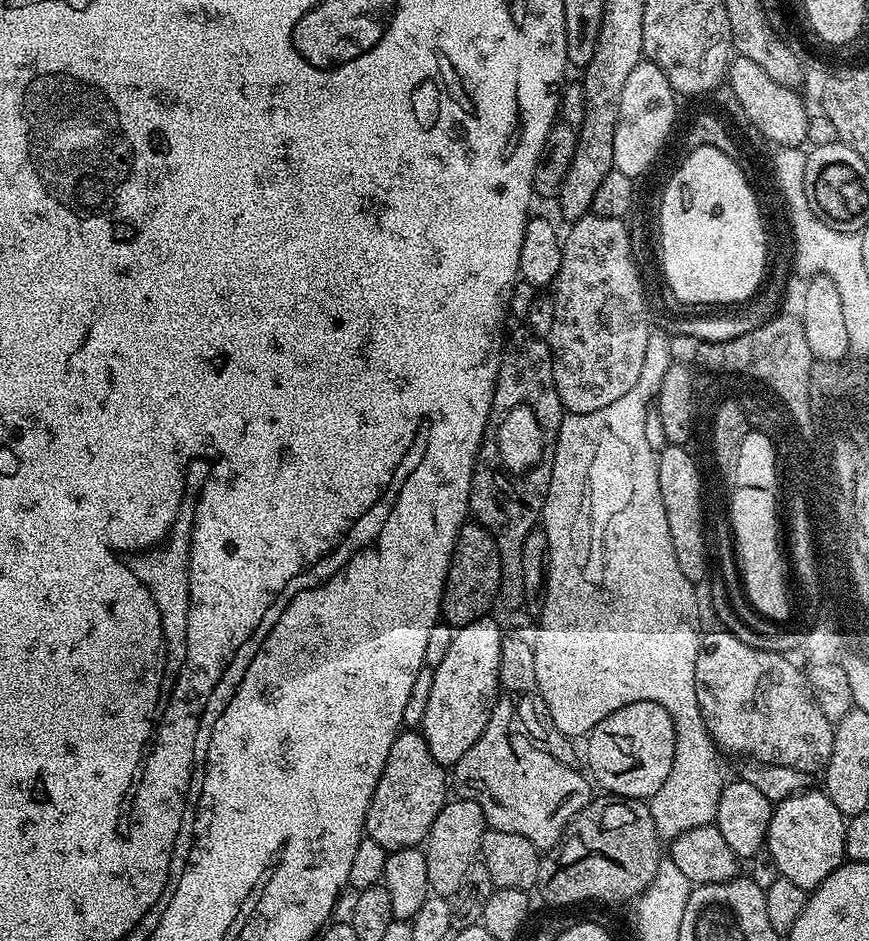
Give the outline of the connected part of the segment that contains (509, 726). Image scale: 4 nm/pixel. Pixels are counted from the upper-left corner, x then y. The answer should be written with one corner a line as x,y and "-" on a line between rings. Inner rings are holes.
508,698
497,699
493,706
490,722
486,722
486,730
482,730
482,738
478,738
478,742
474,742
474,746
470,746
470,750
466,750
466,754
462,754
462,758
451,769
454,792
459,799
473,800
482,806
484,823
488,828
522,834
522,838
530,838
536,848
545,850
559,836
563,819
577,815
587,804
592,803
593,785
579,767
571,768
558,762
558,758
554,758
547,748
537,743
518,723
517,705
504,699

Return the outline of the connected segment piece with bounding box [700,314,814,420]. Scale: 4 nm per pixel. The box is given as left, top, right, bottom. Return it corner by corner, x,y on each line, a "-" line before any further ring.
796,314
780,315
757,323
760,325
752,326
748,333
734,335
733,340
709,339
712,348
704,348
700,356
704,356
712,368
736,368
736,372
752,372
752,376
768,380
768,384
788,400
788,408
792,408
796,416
804,416
804,420
808,420
808,366
814,358
810,354
810,345
806,343
803,320

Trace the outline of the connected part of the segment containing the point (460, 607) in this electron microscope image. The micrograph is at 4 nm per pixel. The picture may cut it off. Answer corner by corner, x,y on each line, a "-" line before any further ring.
465,522
460,527
460,533
454,542
452,561
444,583
444,593
440,603
443,623
455,630
485,619
491,613
488,611
491,610
492,603
494,605
497,603
501,578
502,566
494,538
480,524

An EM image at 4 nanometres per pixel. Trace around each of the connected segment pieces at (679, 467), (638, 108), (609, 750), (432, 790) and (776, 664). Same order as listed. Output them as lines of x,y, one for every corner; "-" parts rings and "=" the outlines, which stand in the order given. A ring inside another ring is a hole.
668,444
661,449
656,456
656,477
662,506
666,506
666,522
670,526
670,542
674,546
674,558
678,558
678,570
682,570
688,580
700,582
708,572
708,544
704,541
704,480
688,450
678,444
=
641,62
630,70
626,86
622,86
620,121
614,134
615,171
639,178
656,160
664,139
672,132
676,120
677,93
672,91
666,74
657,64
=
630,702
630,706
622,706
614,710
598,726
594,726
591,732
587,733
588,758
587,771
591,779
597,785
601,784
605,788
605,793
616,798
627,798
630,800
644,800
650,798
666,782
666,776
670,774
670,768
674,766
674,744
676,735
674,734
674,722
666,710
658,702
=
401,731
394,738
394,746
390,746
386,766
378,778
378,786
366,814
364,830
367,839
378,842
378,846
385,848
388,853
423,845
428,839
430,826
434,826
434,818
438,818
449,796
449,773
445,765
430,754
423,731
=
723,630
705,631
698,640
696,663
696,693
704,715
704,725
721,753
733,752
736,756
748,756
749,761
762,764
790,766
816,774
824,770
831,758
834,746
834,724
819,709
819,702
808,684
808,678
800,669
789,667
776,656
767,656
766,650
754,650
746,642
738,642
734,634

